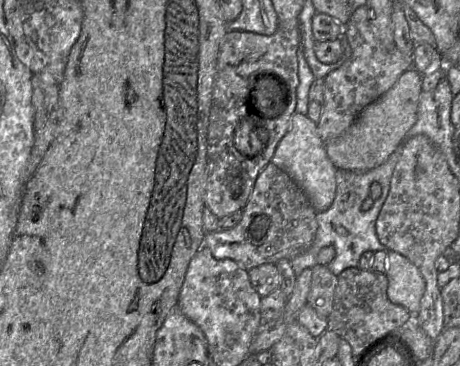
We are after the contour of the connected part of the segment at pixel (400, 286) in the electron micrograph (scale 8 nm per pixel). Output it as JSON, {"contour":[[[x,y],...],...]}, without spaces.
{"contour":[[[395,251],[387,252],[388,298],[417,315],[426,289],[424,278],[408,258]]]}

